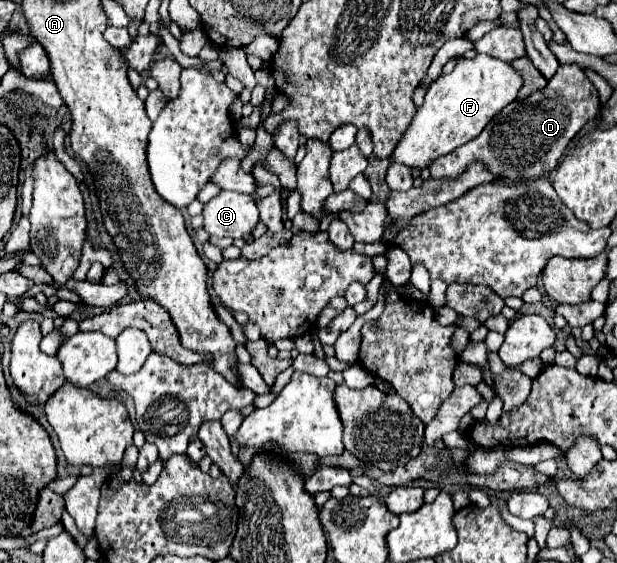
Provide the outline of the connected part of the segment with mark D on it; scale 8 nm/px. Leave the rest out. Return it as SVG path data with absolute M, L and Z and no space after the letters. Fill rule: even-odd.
M560 65L556 75L548 81L548 85L528 99L516 99L512 105L504 107L494 119L488 121L488 127L456 151L442 155L432 163L432 177L436 179L456 179L464 173L472 163L484 163L484 167L496 175L526 175L526 179L540 179L548 177L552 169L558 165L564 149L568 147L570 139L584 127L588 119L598 113L600 99L598 89L592 81L584 75L580 65Z

